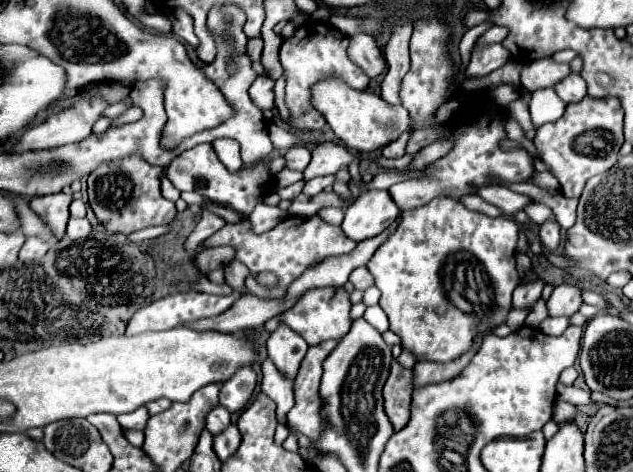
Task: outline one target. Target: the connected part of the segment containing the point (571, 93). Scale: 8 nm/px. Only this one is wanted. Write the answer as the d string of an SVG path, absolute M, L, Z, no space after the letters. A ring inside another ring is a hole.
M570 74L566 80L558 82L554 86L554 90L566 104L570 104L570 102L578 102L586 96L586 82L584 82L584 78L580 78L580 74Z

